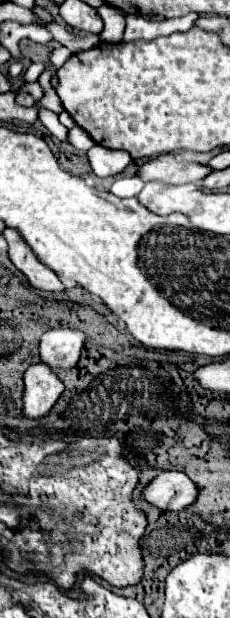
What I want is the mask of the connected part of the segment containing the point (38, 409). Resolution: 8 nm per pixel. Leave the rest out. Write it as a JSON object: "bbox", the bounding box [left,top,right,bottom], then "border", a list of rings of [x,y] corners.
{"bbox":[21,363,63,419],"border":[[[37,363],[31,365],[25,375],[25,389],[23,389],[23,411],[21,417],[25,419],[39,419],[51,411],[59,395],[63,393],[63,383],[57,379],[47,365]]]}

